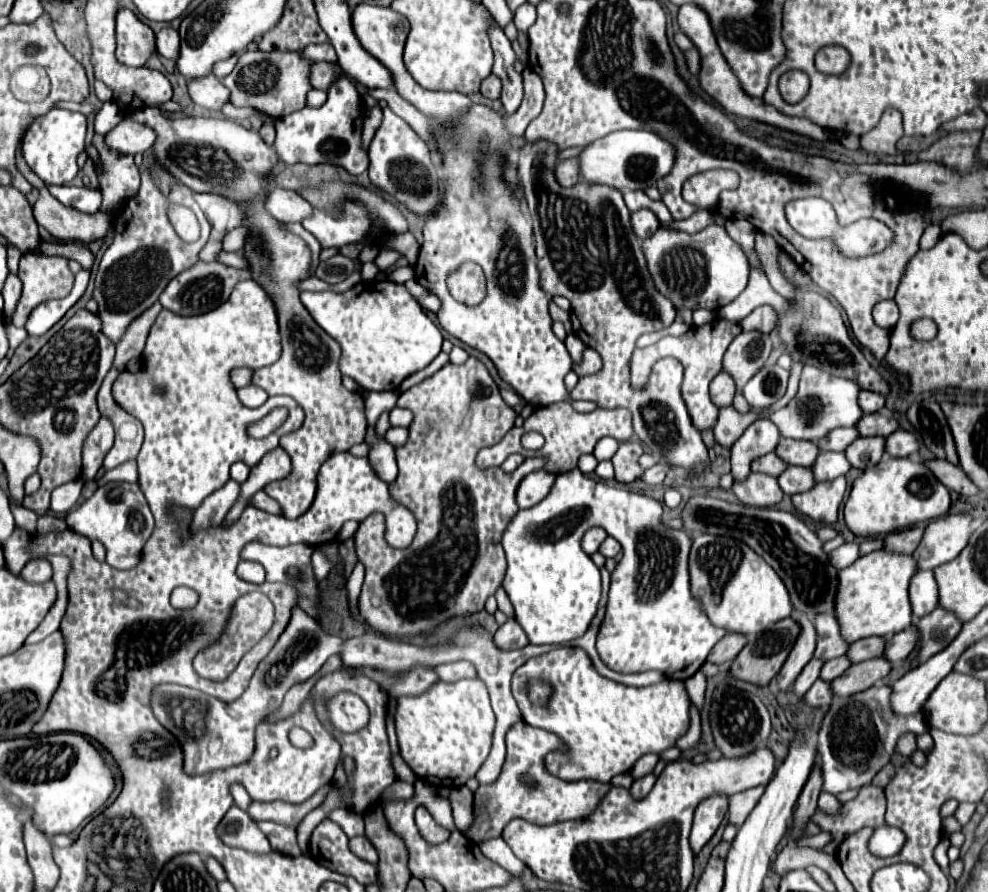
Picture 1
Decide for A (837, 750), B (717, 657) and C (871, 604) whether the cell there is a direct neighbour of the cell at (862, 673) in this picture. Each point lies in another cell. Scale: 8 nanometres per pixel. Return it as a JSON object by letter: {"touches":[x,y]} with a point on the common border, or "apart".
{"A":{"touches":[857,692]},"B":"apart","C":"apart"}

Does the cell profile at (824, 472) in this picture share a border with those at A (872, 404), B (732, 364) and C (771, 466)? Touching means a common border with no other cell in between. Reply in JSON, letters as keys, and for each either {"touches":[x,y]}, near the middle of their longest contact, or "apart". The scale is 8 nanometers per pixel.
{"A":"apart","B":"apart","C":"apart"}

